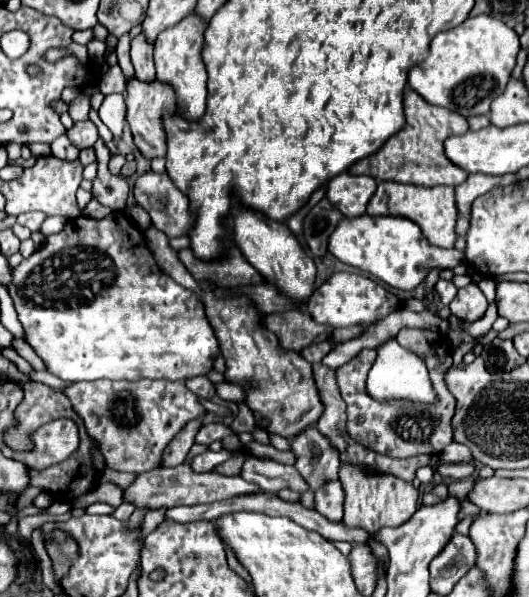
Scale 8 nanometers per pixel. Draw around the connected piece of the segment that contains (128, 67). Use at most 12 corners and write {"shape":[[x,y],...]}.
{"shape":[[130,35],[118,37],[116,55],[126,79],[134,75],[130,63]]}

